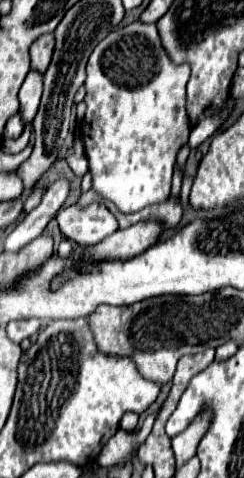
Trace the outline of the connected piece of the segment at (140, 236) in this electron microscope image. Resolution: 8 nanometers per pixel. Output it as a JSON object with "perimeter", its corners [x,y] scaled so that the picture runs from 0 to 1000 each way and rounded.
{"perimeter":[[[598,458],[525,479],[475,483],[475,492],[451,492],[443,500],[426,500],[385,517],[303,513],[303,529],[361,533],[377,546],[533,542],[590,529],[607,517],[623,517],[672,492],[672,483],[680,479],[656,467],[656,458]]]}

